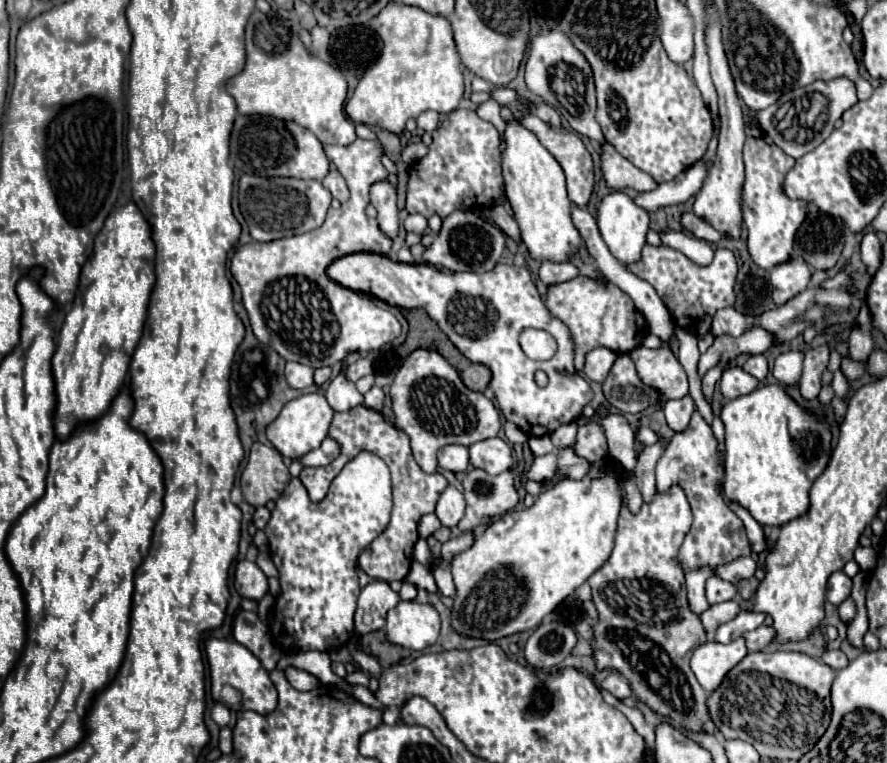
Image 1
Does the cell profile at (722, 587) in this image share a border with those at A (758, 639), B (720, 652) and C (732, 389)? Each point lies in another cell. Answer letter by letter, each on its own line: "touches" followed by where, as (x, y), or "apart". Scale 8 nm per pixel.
A: apart
B: apart
C: apart

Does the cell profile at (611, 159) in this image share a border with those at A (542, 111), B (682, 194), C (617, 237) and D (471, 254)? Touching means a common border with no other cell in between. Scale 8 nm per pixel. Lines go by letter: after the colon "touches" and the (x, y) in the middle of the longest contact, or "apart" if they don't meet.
A: apart
B: touches (648, 190)
C: touches (619, 189)
D: apart

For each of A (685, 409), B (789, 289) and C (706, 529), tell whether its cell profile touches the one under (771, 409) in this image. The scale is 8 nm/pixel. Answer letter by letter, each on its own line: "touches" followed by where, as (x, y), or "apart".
A: apart
B: apart
C: touches (723, 471)

